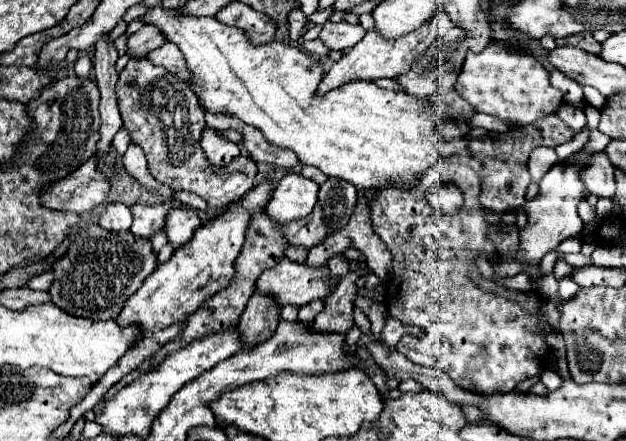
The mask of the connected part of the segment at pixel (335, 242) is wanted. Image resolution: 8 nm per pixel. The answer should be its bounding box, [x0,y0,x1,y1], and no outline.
[307,189,393,281]

